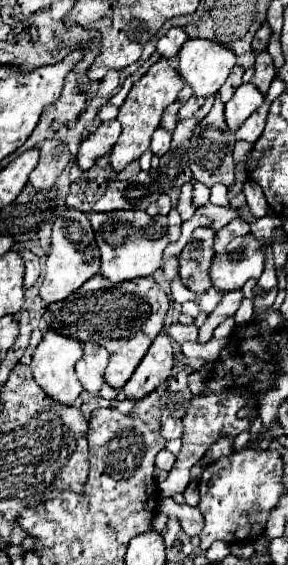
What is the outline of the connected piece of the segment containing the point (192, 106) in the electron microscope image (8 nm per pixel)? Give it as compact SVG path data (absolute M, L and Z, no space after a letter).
M191 96L191 98L181 106L181 110L179 110L179 120L187 120L187 118L191 118L203 104L205 104L205 98Z

